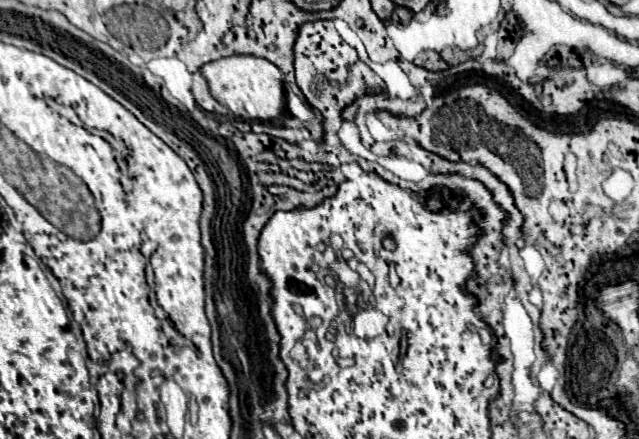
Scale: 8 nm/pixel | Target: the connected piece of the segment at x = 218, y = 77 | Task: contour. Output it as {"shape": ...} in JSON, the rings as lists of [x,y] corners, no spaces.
{"shape":[[[230,55],[216,59],[212,63],[204,63],[200,67],[200,73],[208,81],[212,97],[220,105],[228,107],[234,115],[248,121],[270,121],[284,115],[286,101],[284,101],[282,73],[268,59],[254,55]]]}

